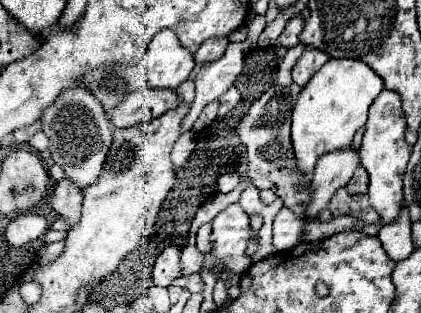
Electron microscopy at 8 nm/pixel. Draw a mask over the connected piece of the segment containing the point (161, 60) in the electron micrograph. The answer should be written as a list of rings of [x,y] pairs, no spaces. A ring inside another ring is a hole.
[[[163,30],[153,38],[147,54],[137,64],[137,70],[134,73],[132,70],[131,76],[127,75],[127,70],[123,70],[123,76],[129,86],[175,90],[189,78],[193,66],[193,56],[183,46],[179,46],[175,34],[171,30]]]

